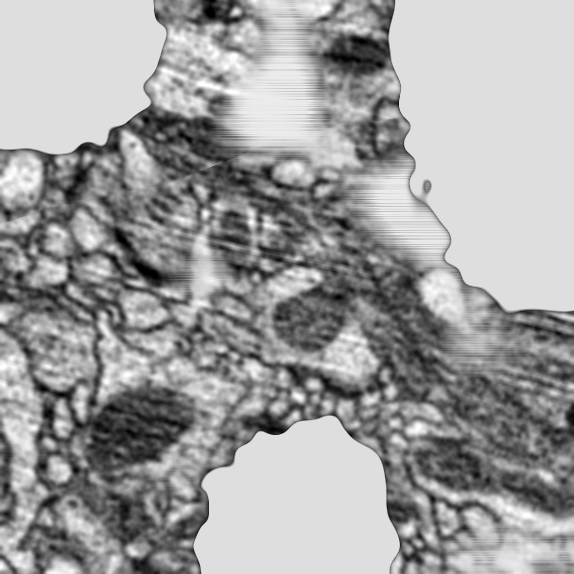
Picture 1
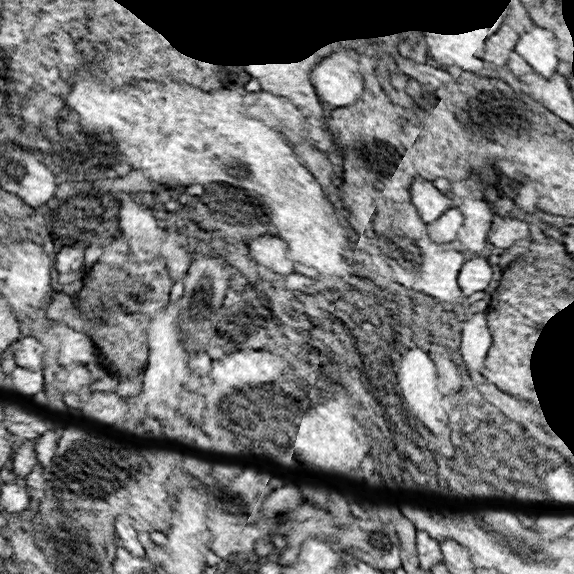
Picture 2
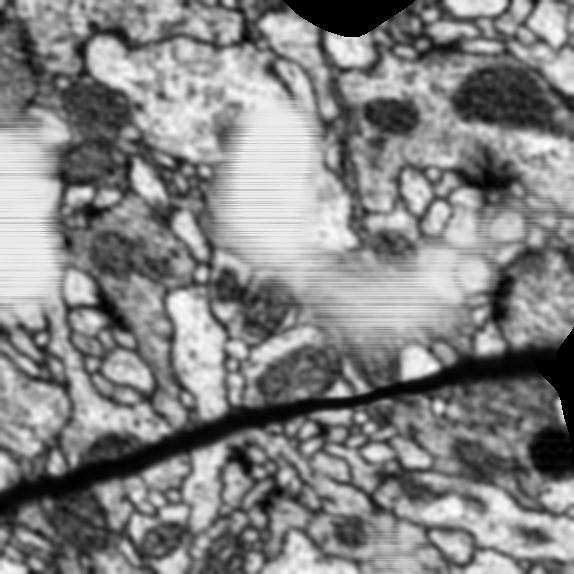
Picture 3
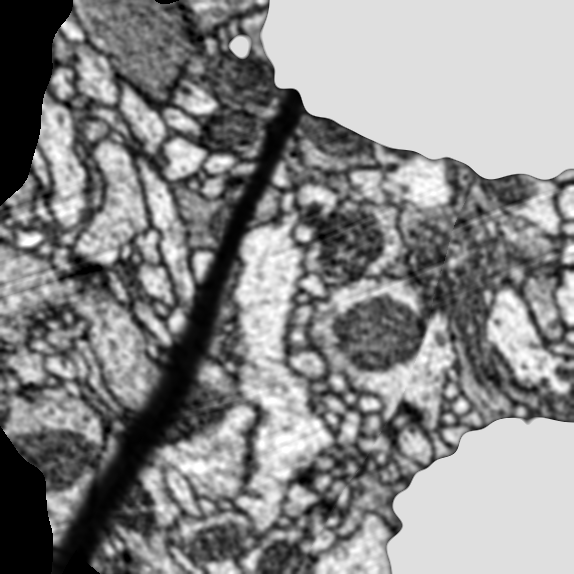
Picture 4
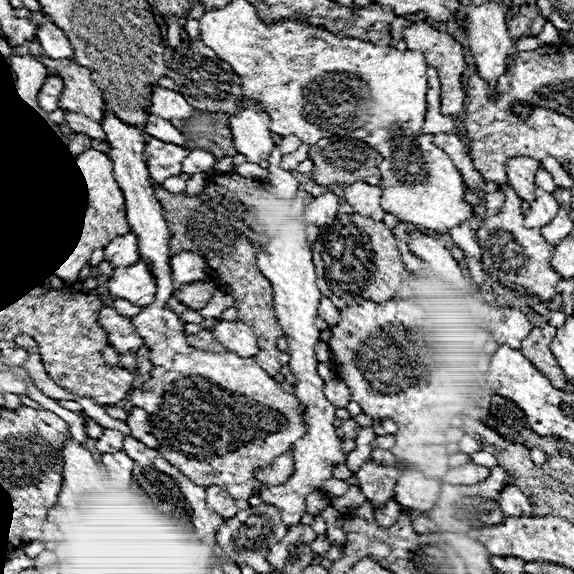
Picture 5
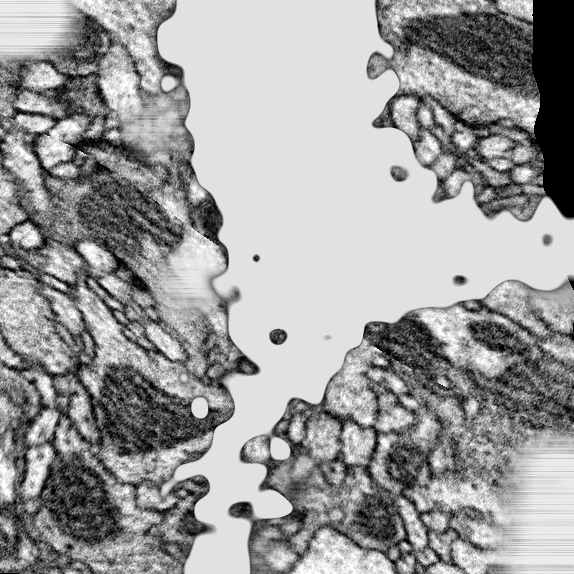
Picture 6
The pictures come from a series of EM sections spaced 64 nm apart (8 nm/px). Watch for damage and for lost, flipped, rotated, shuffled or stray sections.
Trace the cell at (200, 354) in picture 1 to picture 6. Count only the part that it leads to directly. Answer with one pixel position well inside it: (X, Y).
(105, 210)

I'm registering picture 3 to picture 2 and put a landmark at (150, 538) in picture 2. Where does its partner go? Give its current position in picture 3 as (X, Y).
(162, 496)

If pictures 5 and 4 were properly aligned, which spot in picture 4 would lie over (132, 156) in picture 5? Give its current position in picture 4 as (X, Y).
(154, 150)

